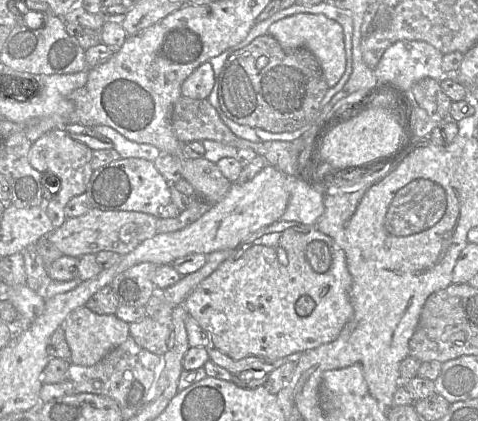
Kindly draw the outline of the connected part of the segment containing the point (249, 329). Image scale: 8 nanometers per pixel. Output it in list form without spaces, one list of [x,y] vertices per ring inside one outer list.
[[[278,220],[252,234],[242,242],[218,268],[186,297],[183,302],[189,316],[205,329],[211,337],[211,346],[228,355],[234,360],[248,356],[279,359],[294,353],[303,353],[335,340],[346,323],[352,318],[354,309],[349,298],[352,276],[346,263],[343,249],[328,235],[321,232],[315,225],[307,225],[296,221]]]

